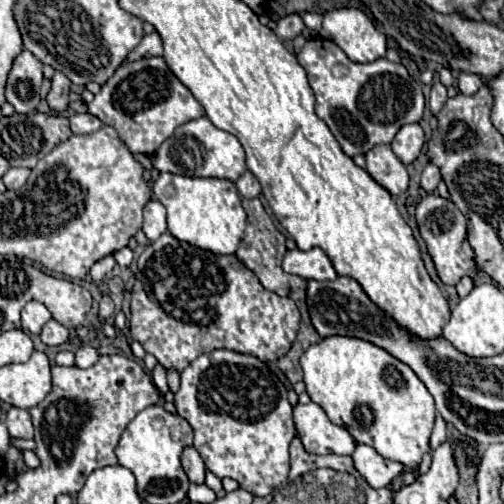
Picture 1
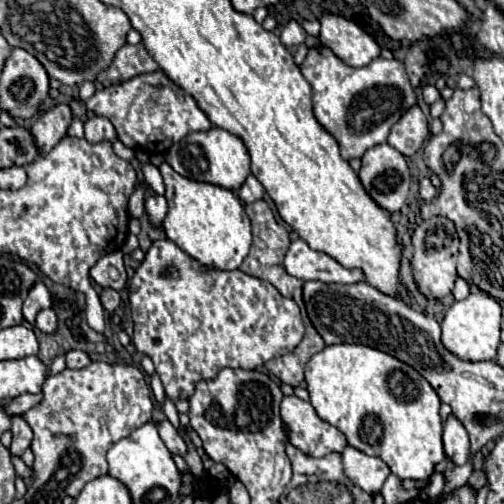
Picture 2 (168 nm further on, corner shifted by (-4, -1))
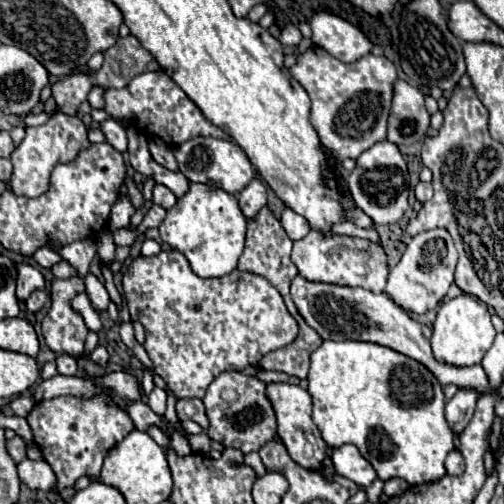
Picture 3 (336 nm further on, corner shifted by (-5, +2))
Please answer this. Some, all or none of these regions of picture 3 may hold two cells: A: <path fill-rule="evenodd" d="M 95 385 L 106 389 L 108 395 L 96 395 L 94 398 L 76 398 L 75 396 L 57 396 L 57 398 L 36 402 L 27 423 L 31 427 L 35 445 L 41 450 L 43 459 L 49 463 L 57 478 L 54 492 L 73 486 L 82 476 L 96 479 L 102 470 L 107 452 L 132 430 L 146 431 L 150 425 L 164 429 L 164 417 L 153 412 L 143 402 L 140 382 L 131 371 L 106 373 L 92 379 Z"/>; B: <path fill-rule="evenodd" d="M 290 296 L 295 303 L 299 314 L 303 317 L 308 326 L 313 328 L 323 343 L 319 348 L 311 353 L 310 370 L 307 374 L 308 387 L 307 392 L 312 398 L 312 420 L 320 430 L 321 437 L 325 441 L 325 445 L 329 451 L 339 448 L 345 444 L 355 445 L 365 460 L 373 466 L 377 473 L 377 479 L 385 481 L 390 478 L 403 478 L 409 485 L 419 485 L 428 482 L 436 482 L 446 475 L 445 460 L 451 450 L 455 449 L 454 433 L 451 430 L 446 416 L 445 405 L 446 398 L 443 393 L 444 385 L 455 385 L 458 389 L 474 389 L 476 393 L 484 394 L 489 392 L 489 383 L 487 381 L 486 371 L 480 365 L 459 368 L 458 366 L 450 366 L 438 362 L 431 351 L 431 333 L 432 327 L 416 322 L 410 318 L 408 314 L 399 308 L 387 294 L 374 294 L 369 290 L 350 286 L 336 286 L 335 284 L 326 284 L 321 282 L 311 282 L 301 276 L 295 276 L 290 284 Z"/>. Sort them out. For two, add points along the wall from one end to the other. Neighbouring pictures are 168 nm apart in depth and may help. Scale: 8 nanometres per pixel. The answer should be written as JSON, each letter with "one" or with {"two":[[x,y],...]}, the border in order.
{"A":{"two":[[140,400],[132,400],[125,405],[126,412],[135,428]]},"B":{"two":[[323,341],[325,339],[356,339],[391,347],[420,361],[443,385]]}}

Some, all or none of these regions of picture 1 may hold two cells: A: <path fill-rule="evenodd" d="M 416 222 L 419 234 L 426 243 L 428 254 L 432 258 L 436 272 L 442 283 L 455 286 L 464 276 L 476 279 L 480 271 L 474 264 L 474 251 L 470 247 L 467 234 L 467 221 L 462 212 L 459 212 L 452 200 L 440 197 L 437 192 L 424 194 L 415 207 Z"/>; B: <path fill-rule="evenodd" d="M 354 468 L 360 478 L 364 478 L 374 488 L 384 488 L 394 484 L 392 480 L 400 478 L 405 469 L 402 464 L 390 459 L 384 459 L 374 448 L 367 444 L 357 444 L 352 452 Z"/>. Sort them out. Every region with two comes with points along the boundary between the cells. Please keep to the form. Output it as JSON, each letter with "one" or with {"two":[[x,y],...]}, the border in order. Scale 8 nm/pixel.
{"A":"one","B":"one"}

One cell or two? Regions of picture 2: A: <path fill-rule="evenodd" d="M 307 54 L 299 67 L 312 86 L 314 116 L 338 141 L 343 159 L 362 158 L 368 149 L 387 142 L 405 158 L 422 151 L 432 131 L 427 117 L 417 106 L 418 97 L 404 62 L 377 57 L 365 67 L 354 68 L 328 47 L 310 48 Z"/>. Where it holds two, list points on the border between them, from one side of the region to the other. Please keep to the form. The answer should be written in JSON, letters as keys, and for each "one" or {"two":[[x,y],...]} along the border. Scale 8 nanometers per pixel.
{"A":{"two":[[416,106],[409,108],[391,127],[387,141]]}}

